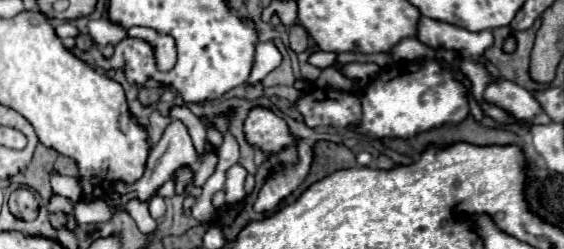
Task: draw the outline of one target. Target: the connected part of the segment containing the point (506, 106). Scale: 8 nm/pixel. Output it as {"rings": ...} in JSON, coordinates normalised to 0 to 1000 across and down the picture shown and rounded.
{"rings":[[[895,313],[871,321],[856,369],[856,402],[892,434],[906,474],[917,482],[938,482],[959,450],[959,426],[952,402],[945,402],[941,369]]]}

